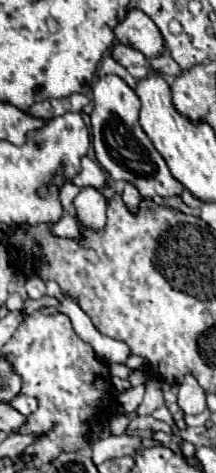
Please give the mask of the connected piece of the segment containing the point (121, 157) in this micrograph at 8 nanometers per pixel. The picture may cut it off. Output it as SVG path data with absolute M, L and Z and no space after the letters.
M103 76L93 86L93 112L91 112L91 128L93 128L93 148L97 154L97 162L111 174L113 180L125 180L137 186L141 198L153 196L177 196L183 192L181 182L177 182L161 154L155 150L143 128L139 126L139 98L137 94L119 78L119 76Z

